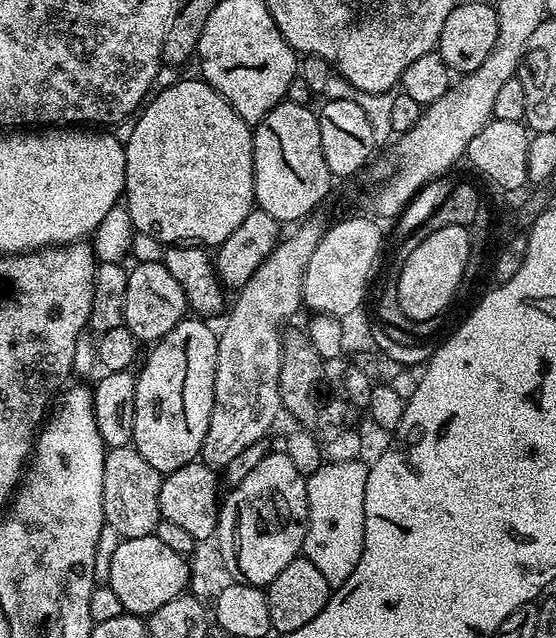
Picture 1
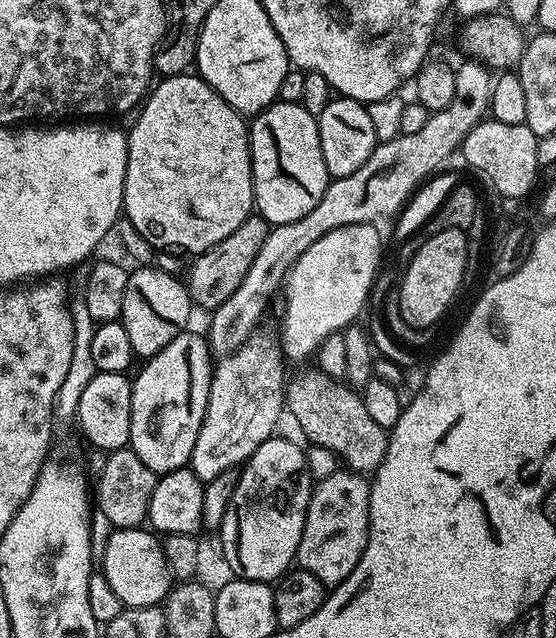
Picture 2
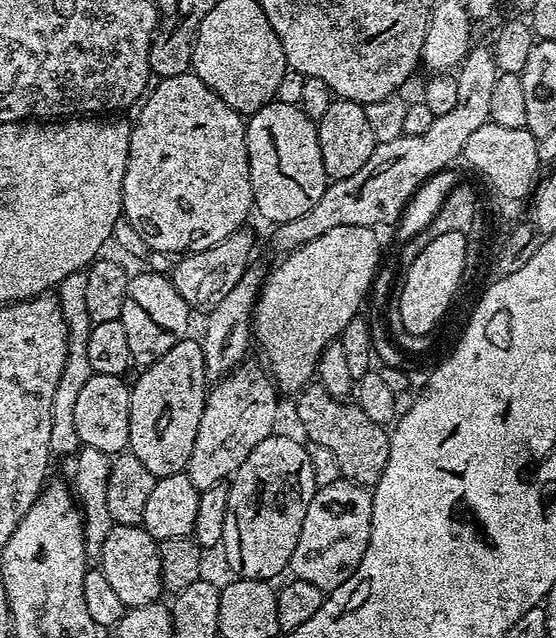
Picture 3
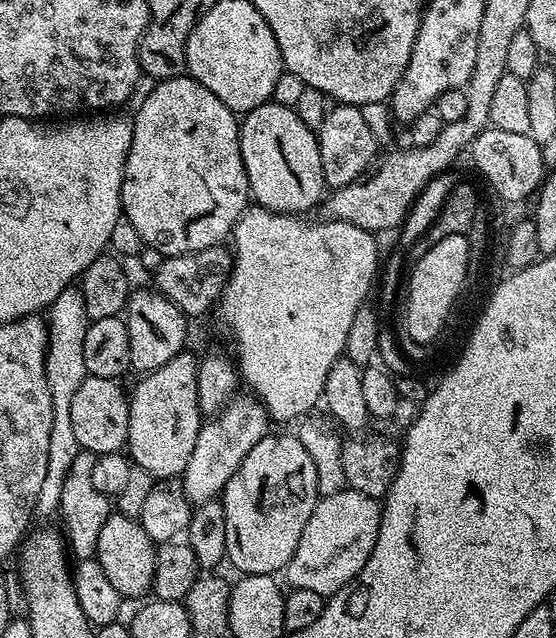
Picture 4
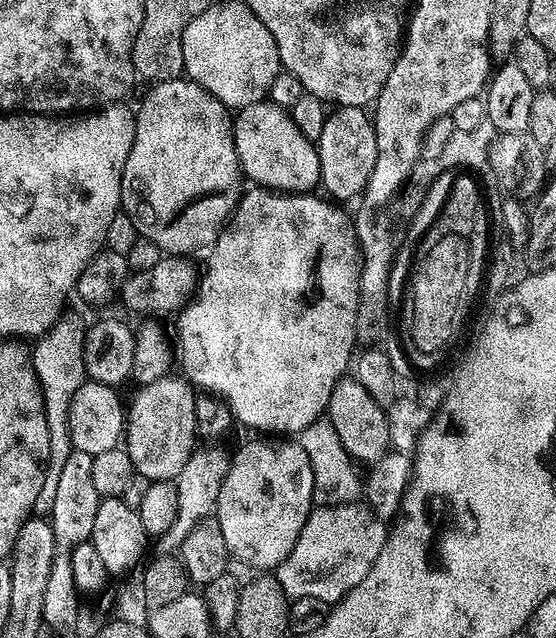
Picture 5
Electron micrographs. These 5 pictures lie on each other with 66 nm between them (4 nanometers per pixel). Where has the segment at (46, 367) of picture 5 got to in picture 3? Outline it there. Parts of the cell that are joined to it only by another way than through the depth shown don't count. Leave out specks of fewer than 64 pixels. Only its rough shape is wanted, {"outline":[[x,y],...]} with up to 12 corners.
{"outline":[[87,269],[56,288],[68,334],[66,366],[52,407],[53,455],[73,457],[79,391],[94,374]]}

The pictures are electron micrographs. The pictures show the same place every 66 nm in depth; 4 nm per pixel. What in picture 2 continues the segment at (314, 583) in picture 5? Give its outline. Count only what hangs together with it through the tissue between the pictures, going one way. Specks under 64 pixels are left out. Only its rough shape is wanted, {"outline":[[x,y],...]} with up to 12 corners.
{"outline":[[369,477],[315,481],[295,563],[326,586],[366,550]]}

